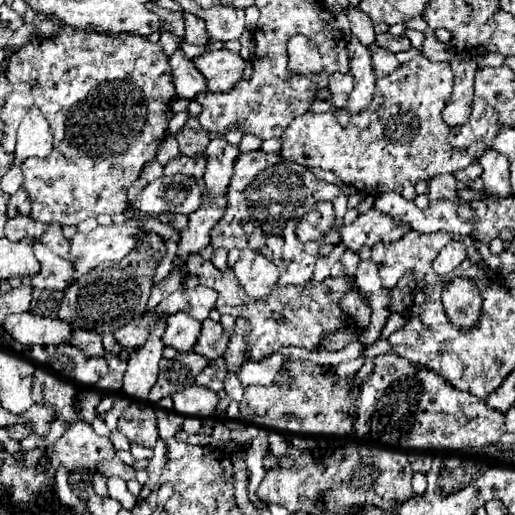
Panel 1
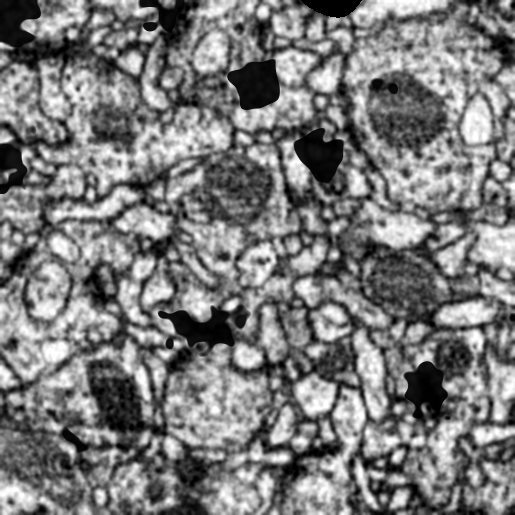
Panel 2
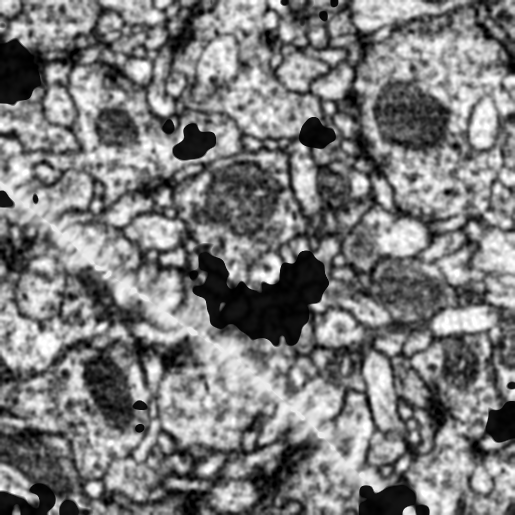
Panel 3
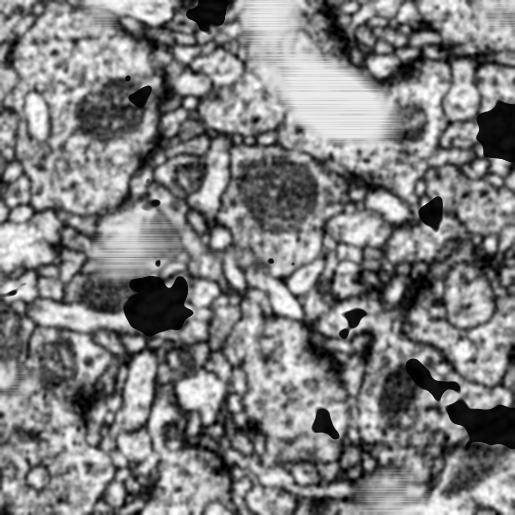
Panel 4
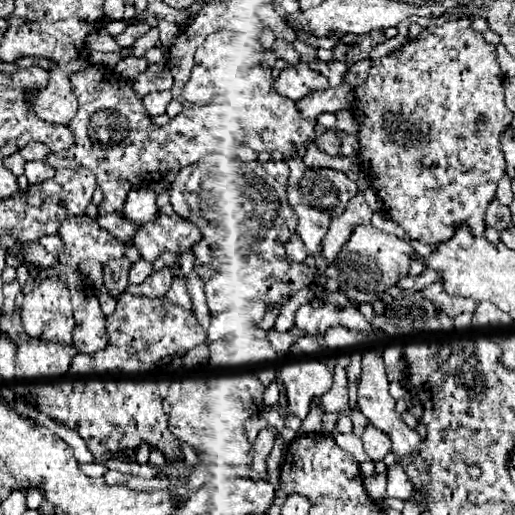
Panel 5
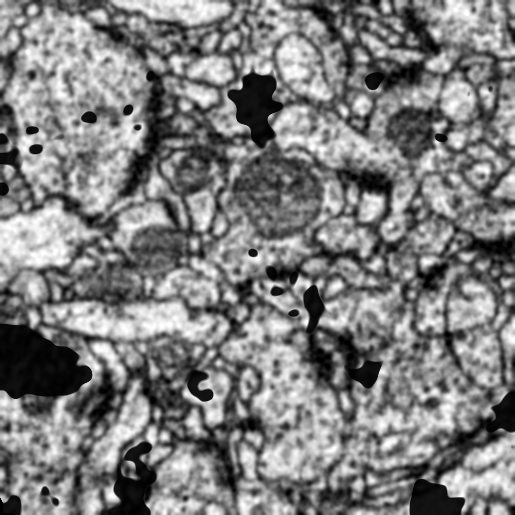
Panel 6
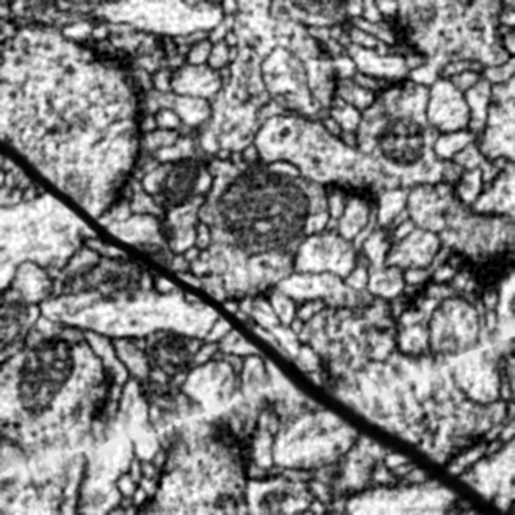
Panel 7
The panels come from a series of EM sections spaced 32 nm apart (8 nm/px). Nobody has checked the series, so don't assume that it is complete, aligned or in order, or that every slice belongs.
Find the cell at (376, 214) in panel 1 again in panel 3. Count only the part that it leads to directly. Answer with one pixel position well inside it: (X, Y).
(152, 230)

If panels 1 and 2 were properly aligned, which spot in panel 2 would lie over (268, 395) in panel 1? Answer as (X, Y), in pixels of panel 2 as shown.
(242, 382)

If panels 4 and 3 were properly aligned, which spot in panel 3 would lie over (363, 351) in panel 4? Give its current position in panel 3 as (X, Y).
(145, 345)

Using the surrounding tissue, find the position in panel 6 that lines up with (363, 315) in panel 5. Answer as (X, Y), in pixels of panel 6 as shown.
(153, 288)

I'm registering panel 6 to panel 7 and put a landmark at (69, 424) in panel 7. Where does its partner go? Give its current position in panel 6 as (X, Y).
(69, 430)

